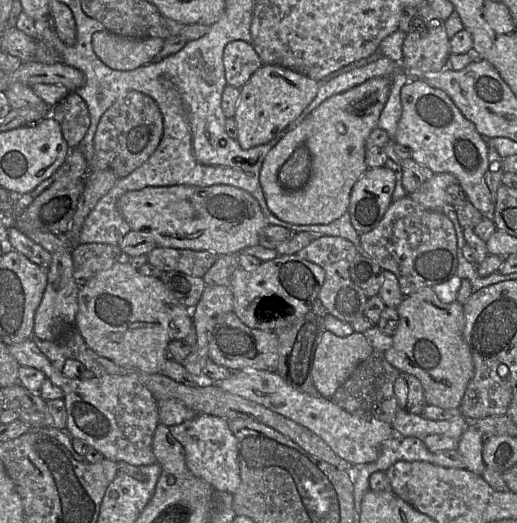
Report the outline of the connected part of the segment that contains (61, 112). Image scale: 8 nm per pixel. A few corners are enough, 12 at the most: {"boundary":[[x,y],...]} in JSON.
{"boundary":[[70,92],[49,116],[70,148],[90,126],[87,103]]}

